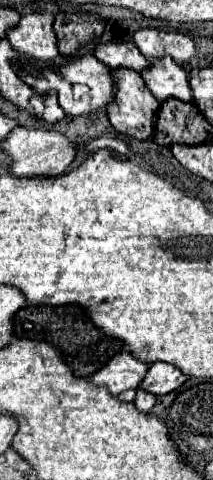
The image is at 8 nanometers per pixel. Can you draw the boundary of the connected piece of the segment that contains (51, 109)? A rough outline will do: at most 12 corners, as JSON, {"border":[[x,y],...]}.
{"border":[[54,91],[40,95],[44,99],[44,117],[48,123],[64,119]]}

